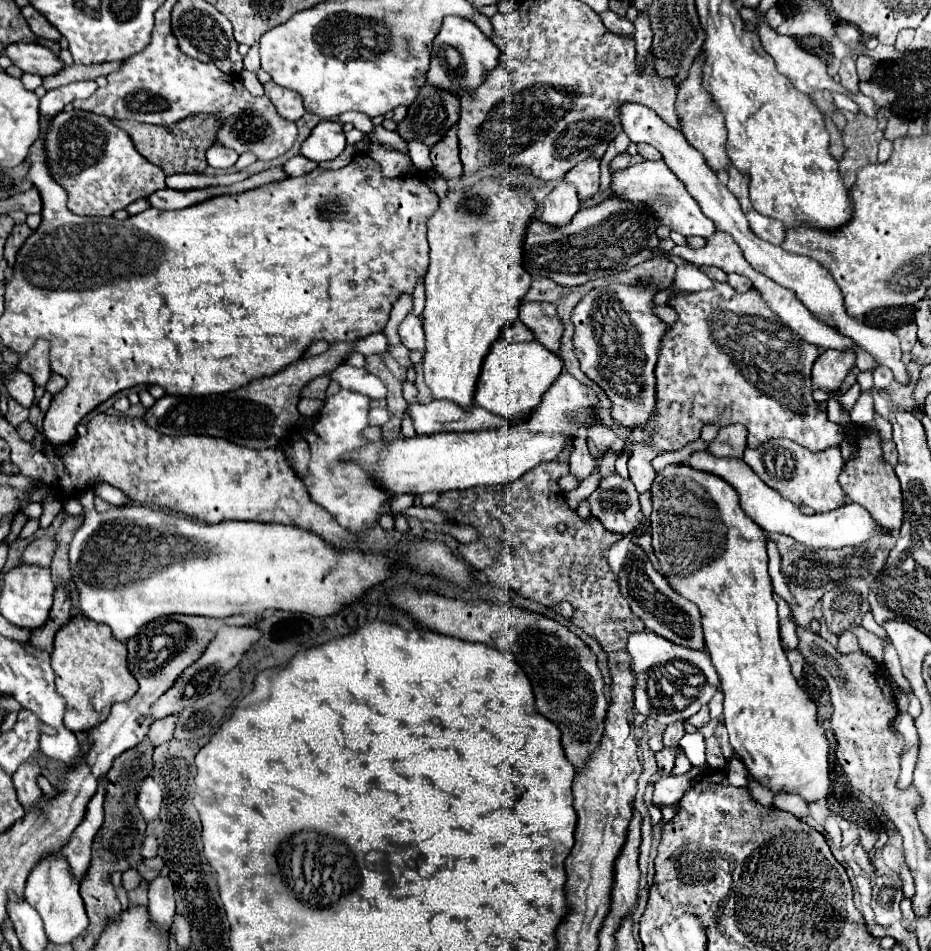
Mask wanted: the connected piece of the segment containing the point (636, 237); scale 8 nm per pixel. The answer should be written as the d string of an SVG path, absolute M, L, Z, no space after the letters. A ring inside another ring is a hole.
M610 196L600 204L580 208L564 228L552 228L550 224L534 220L526 232L524 268L564 288L576 288L654 258L654 250L660 248L660 238L656 236L658 224L654 212L644 204L632 204L620 196Z

